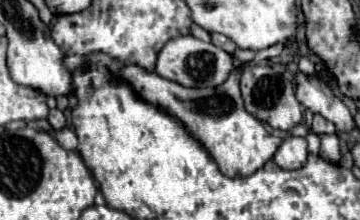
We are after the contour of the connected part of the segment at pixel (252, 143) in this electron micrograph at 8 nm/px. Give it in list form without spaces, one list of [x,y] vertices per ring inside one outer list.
[[[135,65],[123,67],[115,75],[129,81],[137,95],[141,95],[145,101],[177,117],[187,127],[187,131],[191,131],[191,135],[195,135],[203,143],[203,147],[219,165],[221,173],[227,177],[253,175],[275,155],[277,147],[281,145],[279,137],[267,133],[263,125],[245,111],[239,91],[239,71],[233,71],[229,79],[215,89],[189,89],[175,81],[163,79],[157,73],[147,73],[145,69]]]

